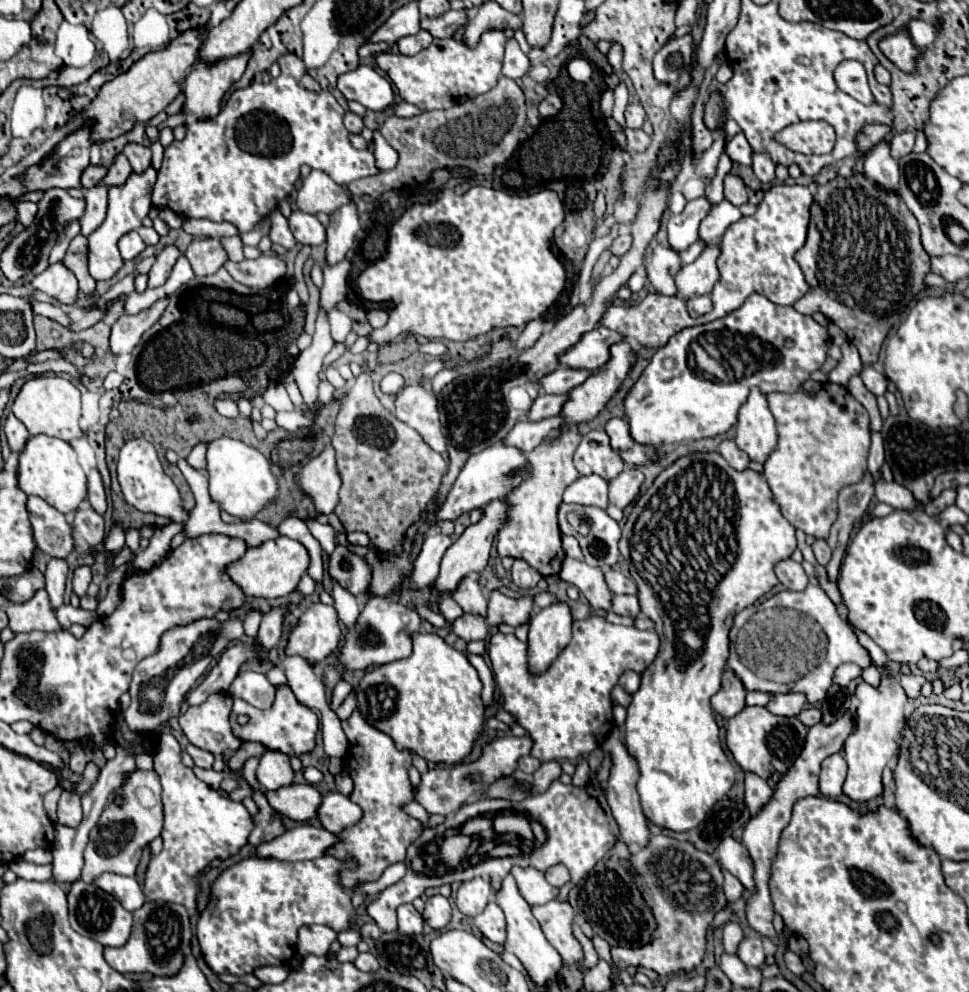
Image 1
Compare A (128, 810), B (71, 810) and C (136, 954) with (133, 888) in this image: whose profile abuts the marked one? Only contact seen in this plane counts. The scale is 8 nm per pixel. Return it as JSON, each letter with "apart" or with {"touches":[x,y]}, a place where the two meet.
{"A":{"touches":[114,873]},"B":"apart","C":{"touches":[140,906]}}

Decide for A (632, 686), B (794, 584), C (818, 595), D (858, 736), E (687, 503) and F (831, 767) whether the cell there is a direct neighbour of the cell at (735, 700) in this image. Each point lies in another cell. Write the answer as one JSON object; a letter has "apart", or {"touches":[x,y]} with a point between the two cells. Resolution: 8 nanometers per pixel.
{"A":"apart","B":"apart","C":{"touches":[737,677]},"D":"apart","E":{"touches":[717,691]},"F":"apart"}

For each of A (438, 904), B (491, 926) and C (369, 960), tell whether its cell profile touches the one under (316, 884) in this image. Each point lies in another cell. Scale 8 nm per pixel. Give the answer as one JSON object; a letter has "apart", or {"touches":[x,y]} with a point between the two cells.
{"A":"apart","B":"apart","C":"apart"}

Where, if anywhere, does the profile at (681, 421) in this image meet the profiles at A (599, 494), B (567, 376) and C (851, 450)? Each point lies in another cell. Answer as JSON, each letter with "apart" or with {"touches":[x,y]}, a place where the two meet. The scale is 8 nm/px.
{"A":"apart","B":"apart","C":{"touches":[788,392]}}

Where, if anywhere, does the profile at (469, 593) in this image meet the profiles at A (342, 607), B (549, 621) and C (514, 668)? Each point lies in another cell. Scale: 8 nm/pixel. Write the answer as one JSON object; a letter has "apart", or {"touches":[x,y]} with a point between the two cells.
{"A":"apart","B":"apart","C":"apart"}

